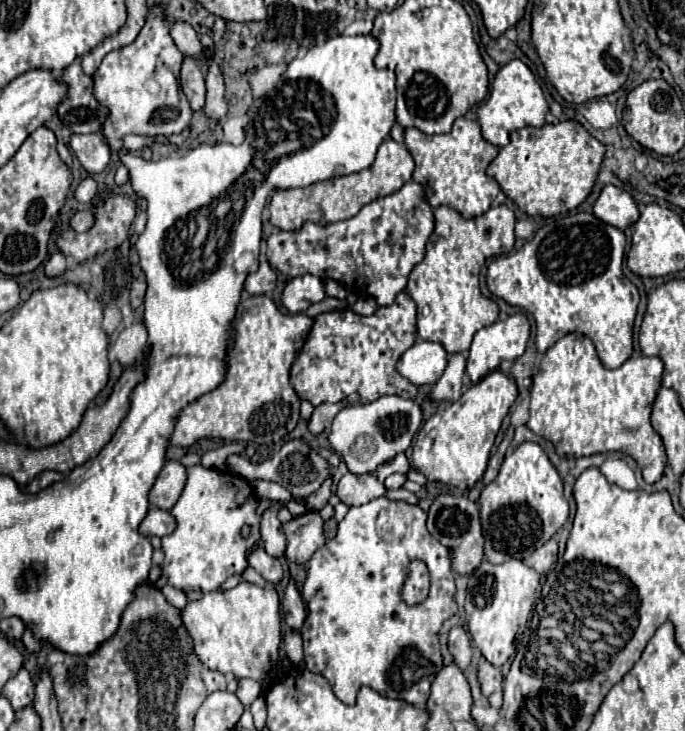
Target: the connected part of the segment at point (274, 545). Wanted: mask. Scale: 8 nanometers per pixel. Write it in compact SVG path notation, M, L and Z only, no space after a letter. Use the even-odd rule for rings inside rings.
M276 502L274 508L266 510L262 514L262 542L264 542L264 550L274 556L274 558L282 558L286 552L286 538L282 532L282 522L278 520L278 510L282 504Z

